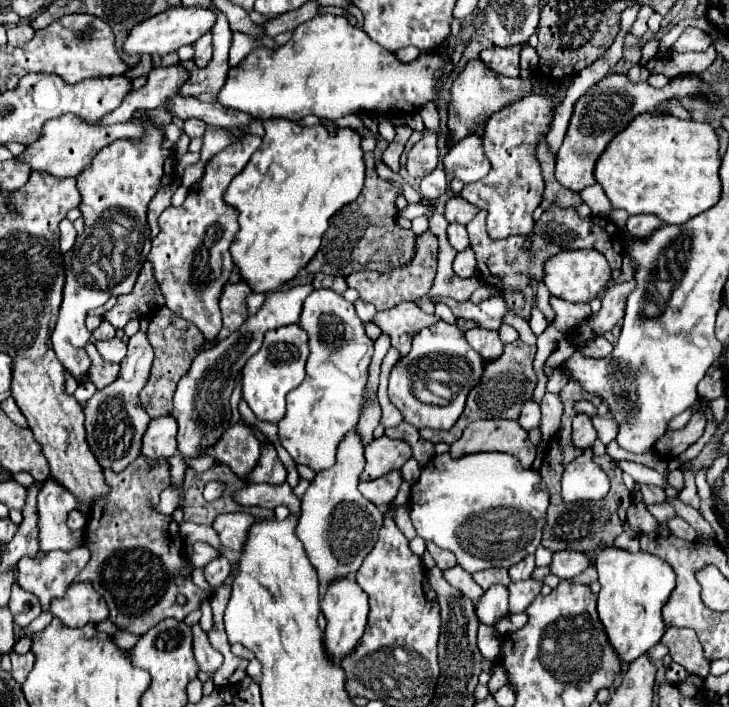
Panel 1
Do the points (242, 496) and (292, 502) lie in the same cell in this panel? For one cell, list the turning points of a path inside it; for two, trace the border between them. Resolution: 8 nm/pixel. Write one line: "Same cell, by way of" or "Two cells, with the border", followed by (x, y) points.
Same cell, by way of (267, 491)

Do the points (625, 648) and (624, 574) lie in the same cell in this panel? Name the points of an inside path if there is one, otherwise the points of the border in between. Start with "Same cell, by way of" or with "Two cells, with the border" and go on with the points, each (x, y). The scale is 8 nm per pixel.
Same cell, by way of (621, 638)

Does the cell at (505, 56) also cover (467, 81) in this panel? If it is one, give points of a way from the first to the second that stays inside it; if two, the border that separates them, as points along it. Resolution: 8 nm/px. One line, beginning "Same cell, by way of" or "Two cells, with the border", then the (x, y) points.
Two cells, with the border (480, 60), (483, 60), (483, 63), (492, 72), (498, 73), (500, 76), (510, 78), (519, 78), (520, 76)

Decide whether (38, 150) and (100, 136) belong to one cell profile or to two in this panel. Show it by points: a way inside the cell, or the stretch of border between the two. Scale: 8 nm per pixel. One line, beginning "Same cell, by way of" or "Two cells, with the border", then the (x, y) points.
Same cell, by way of (65, 145)

